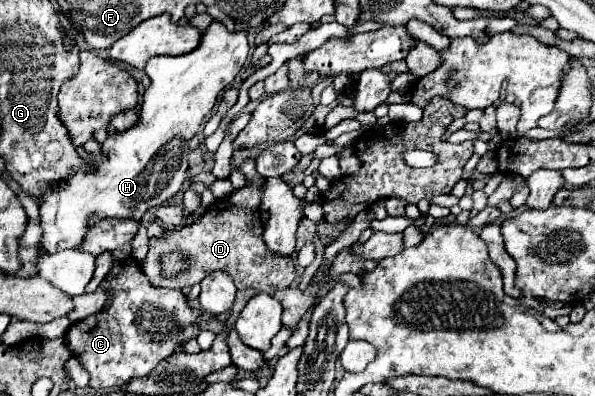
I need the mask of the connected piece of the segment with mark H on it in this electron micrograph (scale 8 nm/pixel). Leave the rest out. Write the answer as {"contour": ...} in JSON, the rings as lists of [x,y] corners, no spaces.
{"contour":[[[212,22],[202,36],[198,50],[184,56],[156,56],[144,66],[150,86],[142,96],[138,122],[116,134],[108,134],[102,142],[102,160],[86,158],[90,172],[76,170],[70,180],[40,194],[40,226],[42,238],[36,246],[20,248],[20,268],[16,276],[32,278],[38,274],[38,258],[66,248],[78,248],[86,232],[100,218],[142,220],[142,216],[156,206],[172,200],[186,182],[188,170],[188,140],[192,140],[204,120],[214,108],[218,94],[230,86],[248,58],[246,32],[230,32],[222,22]]]}

